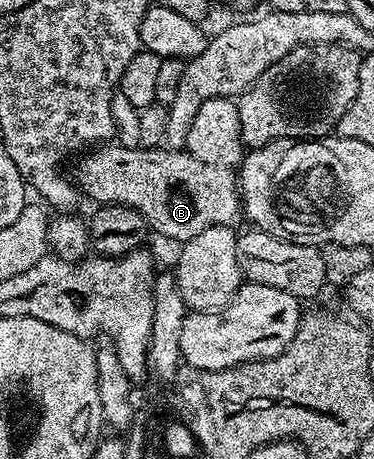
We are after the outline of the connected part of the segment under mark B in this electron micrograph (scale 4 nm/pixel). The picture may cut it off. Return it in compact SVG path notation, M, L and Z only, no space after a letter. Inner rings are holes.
M106 142L79 155L77 160L78 169L72 172L72 179L83 197L91 196L98 206L123 204L141 212L153 231L155 228L170 240L185 242L212 226L234 228L237 220L243 219L235 169L208 166L208 162L192 158L185 150Z

